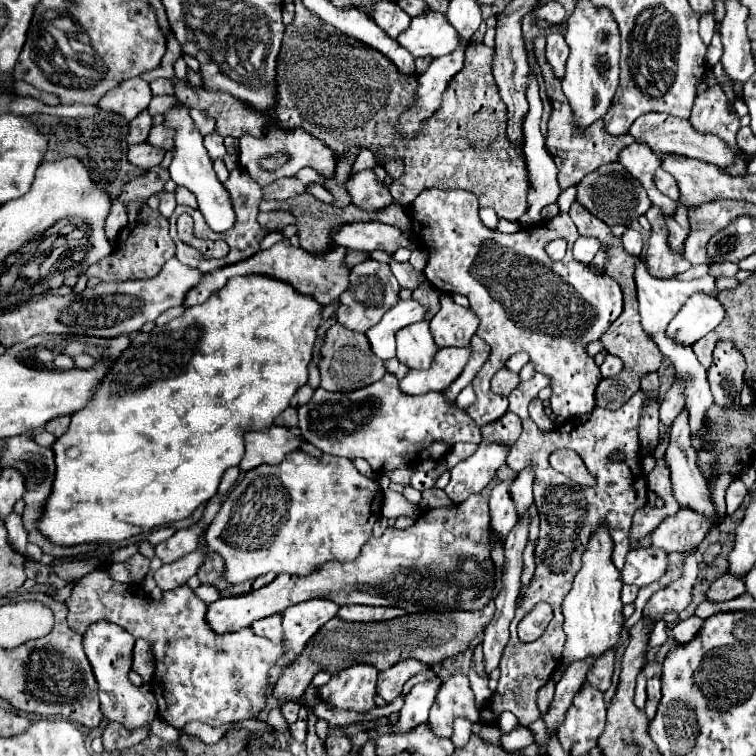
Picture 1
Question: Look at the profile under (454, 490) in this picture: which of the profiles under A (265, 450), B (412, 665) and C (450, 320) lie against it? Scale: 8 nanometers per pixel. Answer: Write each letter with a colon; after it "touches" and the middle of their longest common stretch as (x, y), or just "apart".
A: apart
B: apart
C: apart

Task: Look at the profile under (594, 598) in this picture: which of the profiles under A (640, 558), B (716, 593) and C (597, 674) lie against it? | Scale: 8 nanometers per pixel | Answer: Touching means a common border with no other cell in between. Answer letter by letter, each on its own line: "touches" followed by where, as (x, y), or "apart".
A: touches (621, 575)
B: apart
C: touches (605, 652)

